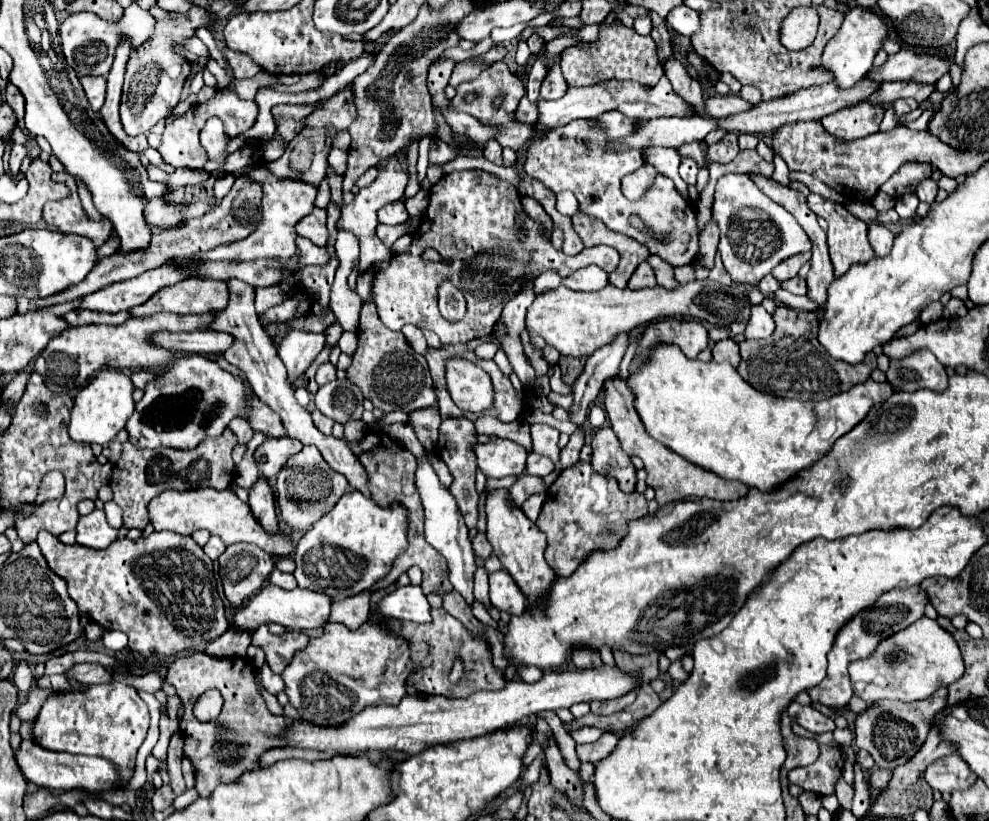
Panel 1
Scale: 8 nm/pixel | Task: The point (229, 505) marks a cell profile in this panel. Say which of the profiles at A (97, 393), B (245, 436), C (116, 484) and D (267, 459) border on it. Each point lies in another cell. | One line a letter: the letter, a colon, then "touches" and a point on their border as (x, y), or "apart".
A: apart
B: apart
C: touches (181, 490)
D: apart

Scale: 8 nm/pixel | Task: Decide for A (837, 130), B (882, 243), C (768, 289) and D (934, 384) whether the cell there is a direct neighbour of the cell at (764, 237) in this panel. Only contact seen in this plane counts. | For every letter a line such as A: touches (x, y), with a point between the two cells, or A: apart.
A: apart
B: apart
C: touches (761, 278)
D: apart

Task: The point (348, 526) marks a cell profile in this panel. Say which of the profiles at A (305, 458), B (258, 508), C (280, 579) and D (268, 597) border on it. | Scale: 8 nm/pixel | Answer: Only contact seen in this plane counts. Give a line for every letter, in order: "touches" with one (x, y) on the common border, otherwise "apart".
A: touches (329, 510)
B: apart
C: touches (295, 579)
D: touches (315, 591)

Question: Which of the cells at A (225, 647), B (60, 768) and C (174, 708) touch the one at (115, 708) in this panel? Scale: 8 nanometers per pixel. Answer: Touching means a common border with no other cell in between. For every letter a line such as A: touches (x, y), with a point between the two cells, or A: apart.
A: apart
B: touches (82, 754)
C: apart

